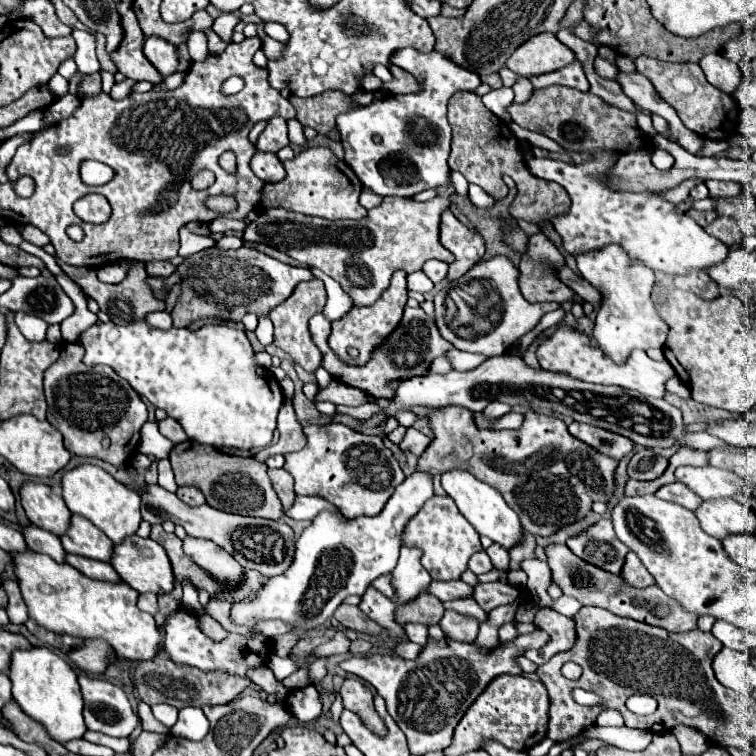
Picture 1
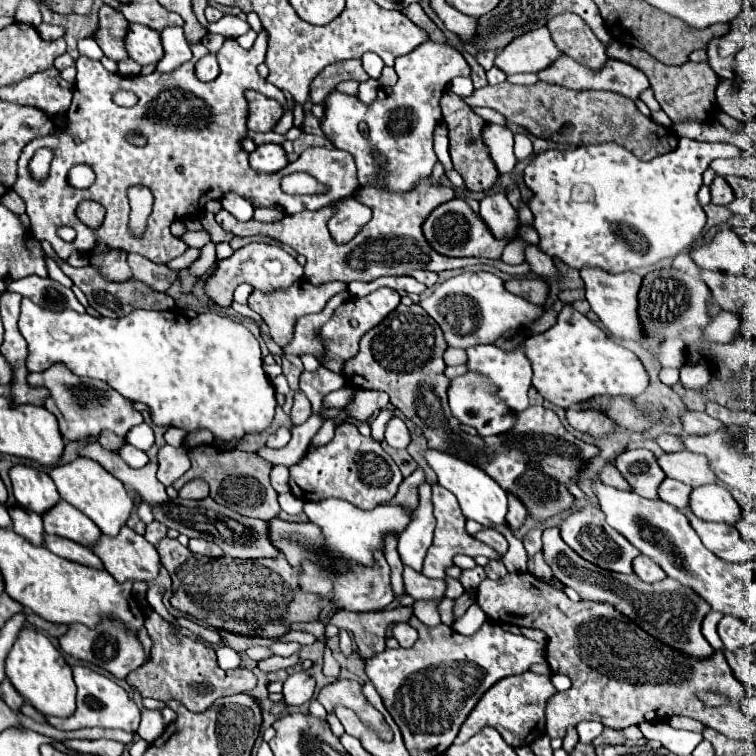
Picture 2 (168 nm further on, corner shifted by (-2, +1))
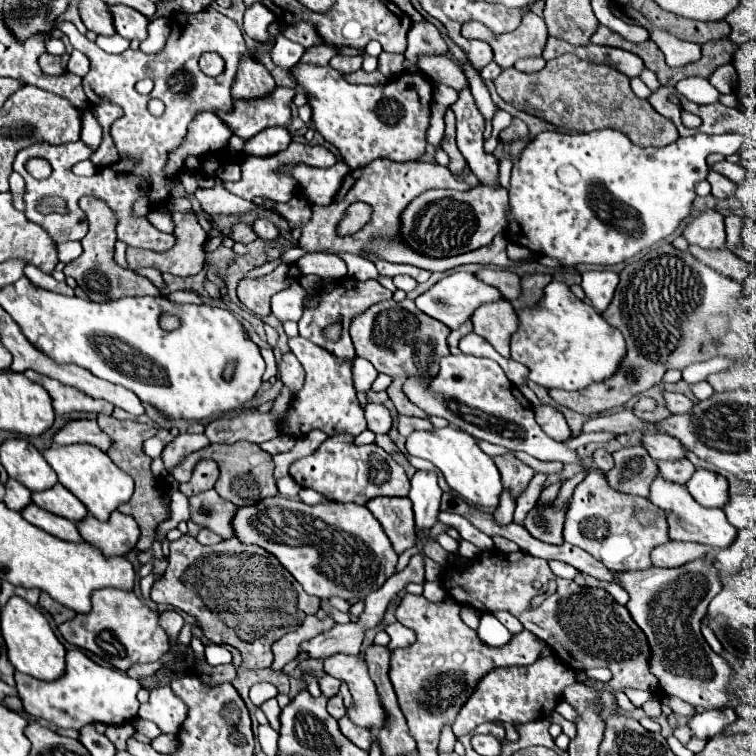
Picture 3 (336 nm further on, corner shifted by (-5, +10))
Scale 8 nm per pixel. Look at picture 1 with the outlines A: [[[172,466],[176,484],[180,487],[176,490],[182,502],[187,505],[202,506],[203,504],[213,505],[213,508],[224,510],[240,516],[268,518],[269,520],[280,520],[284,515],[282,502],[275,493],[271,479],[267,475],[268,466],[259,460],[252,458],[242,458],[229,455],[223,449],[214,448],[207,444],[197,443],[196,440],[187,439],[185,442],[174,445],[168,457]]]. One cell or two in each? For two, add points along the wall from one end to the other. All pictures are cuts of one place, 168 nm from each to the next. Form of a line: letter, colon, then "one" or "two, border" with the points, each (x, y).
A: two, border (180, 487), (193, 485), (202, 493), (206, 502)

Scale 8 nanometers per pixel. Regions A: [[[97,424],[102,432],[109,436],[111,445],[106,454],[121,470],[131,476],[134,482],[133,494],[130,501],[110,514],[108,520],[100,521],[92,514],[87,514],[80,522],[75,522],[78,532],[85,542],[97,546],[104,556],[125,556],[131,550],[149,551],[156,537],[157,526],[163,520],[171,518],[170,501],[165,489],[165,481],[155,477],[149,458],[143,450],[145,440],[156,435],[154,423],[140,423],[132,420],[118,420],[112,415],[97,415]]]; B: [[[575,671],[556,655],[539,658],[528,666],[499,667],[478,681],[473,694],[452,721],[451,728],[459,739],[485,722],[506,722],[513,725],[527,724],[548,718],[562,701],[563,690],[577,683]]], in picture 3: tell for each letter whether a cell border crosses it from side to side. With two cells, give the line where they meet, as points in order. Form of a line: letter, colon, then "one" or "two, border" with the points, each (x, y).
A: two, border (116, 509), (128, 514), (137, 523), (139, 537), (135, 543), (135, 548)
B: one

